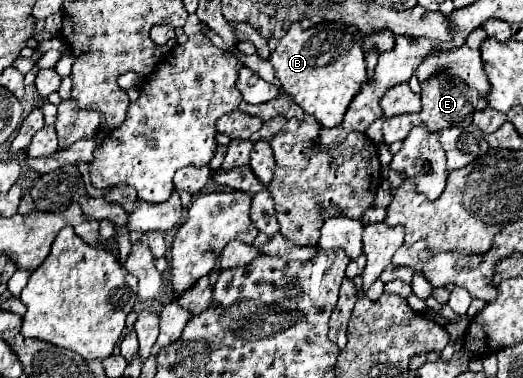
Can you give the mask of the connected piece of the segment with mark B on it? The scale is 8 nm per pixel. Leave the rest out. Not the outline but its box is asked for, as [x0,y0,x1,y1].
[271,22,367,128]

